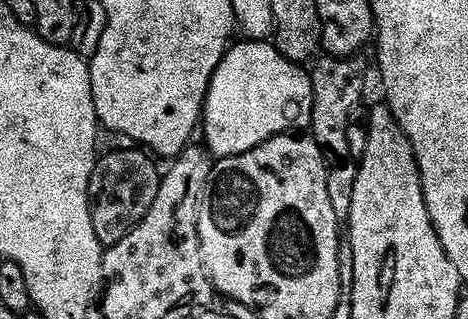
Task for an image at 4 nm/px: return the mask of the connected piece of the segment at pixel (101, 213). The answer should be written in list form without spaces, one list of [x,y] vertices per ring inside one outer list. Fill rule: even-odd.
[[[130,148],[131,150],[121,150],[111,152],[107,156],[102,155],[92,170],[92,176],[89,179],[89,195],[92,198],[93,225],[95,234],[99,238],[102,247],[117,245],[126,237],[131,229],[135,227],[149,212],[154,205],[155,198],[163,190],[161,176],[153,159],[146,151],[139,148]]]

